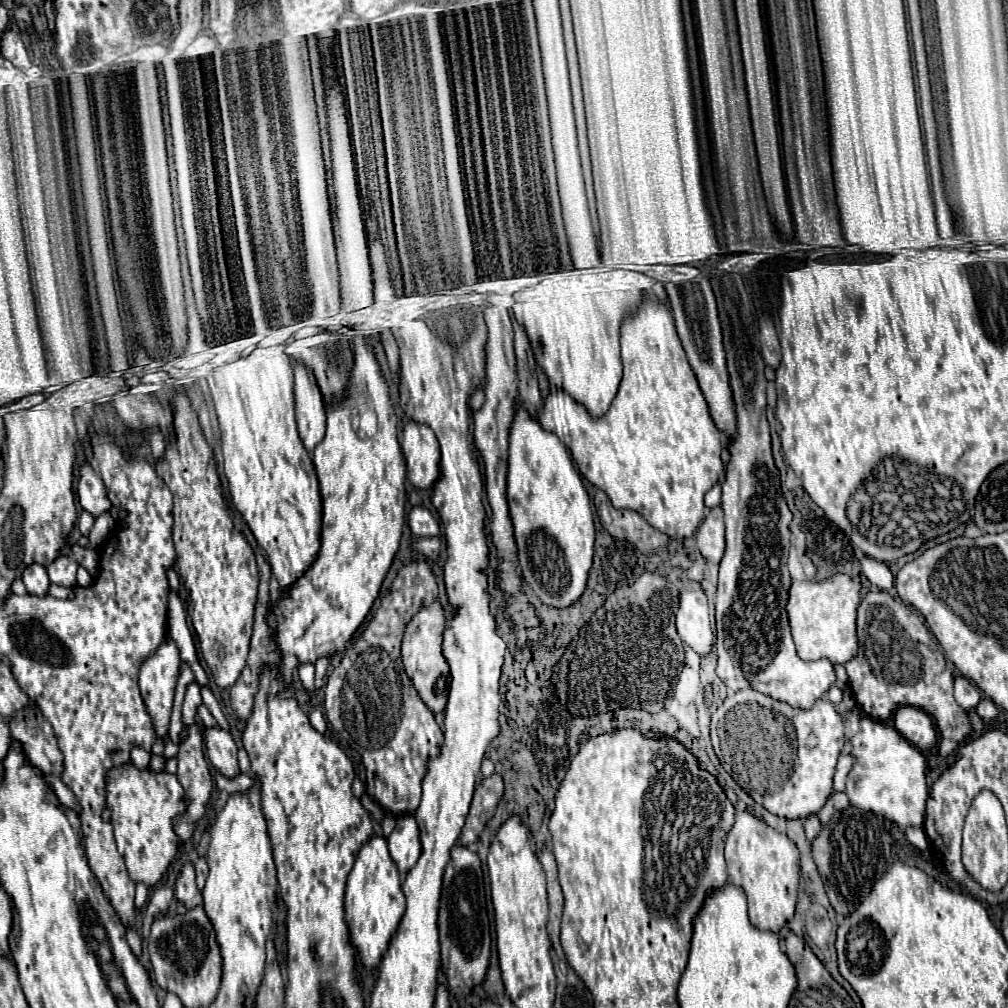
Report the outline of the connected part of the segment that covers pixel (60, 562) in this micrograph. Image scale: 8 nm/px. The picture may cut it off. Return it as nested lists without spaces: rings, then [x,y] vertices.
[[[60,556],[48,566],[48,576],[50,576],[52,584],[74,588],[74,586],[78,586],[76,570],[78,570],[76,560],[70,560],[70,556]]]

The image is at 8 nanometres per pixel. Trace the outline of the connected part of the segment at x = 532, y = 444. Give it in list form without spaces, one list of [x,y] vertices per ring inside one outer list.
[[[524,410],[514,416],[508,446],[508,504],[524,582],[552,608],[578,602],[594,560],[594,516],[590,498],[568,448]]]

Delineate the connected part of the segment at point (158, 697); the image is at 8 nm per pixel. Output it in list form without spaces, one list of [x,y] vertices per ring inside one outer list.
[[[166,636],[162,646],[158,646],[158,650],[140,666],[140,692],[158,736],[168,732],[178,668],[180,650],[172,636]]]

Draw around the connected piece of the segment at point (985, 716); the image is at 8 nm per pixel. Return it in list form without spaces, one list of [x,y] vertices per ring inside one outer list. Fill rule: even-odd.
[[[982,700],[982,702],[978,704],[976,712],[978,712],[978,716],[980,716],[984,722],[990,722],[990,720],[994,720],[994,718],[998,716],[998,708],[996,708],[996,704],[990,702],[990,700]]]

